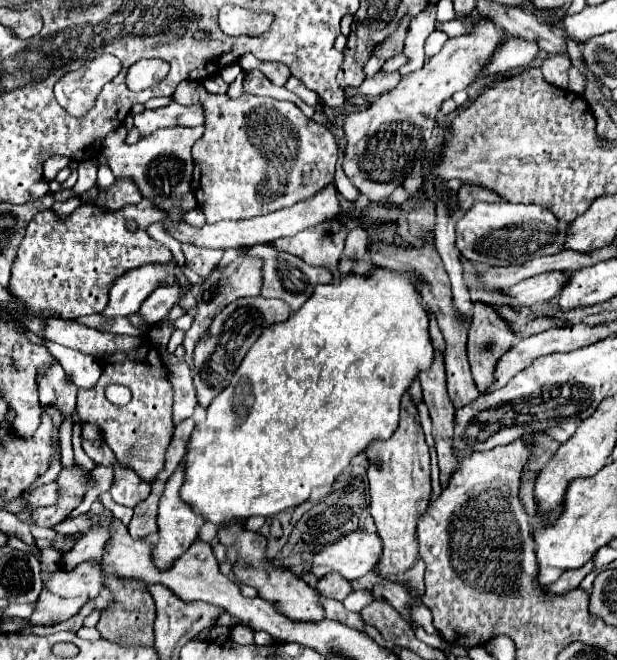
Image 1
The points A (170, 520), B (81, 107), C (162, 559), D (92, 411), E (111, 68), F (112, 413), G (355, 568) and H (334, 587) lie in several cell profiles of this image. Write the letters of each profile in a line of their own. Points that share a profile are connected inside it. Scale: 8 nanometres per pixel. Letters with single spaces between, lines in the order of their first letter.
A C
B E
D F
G
H

